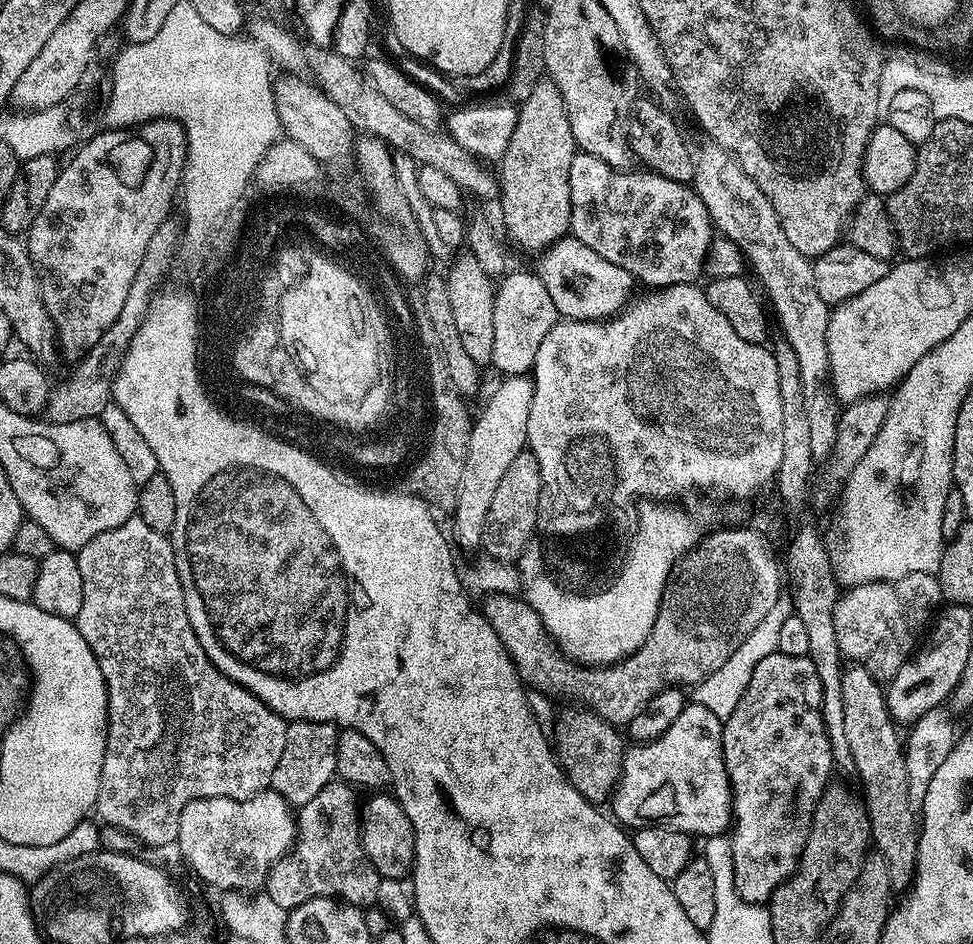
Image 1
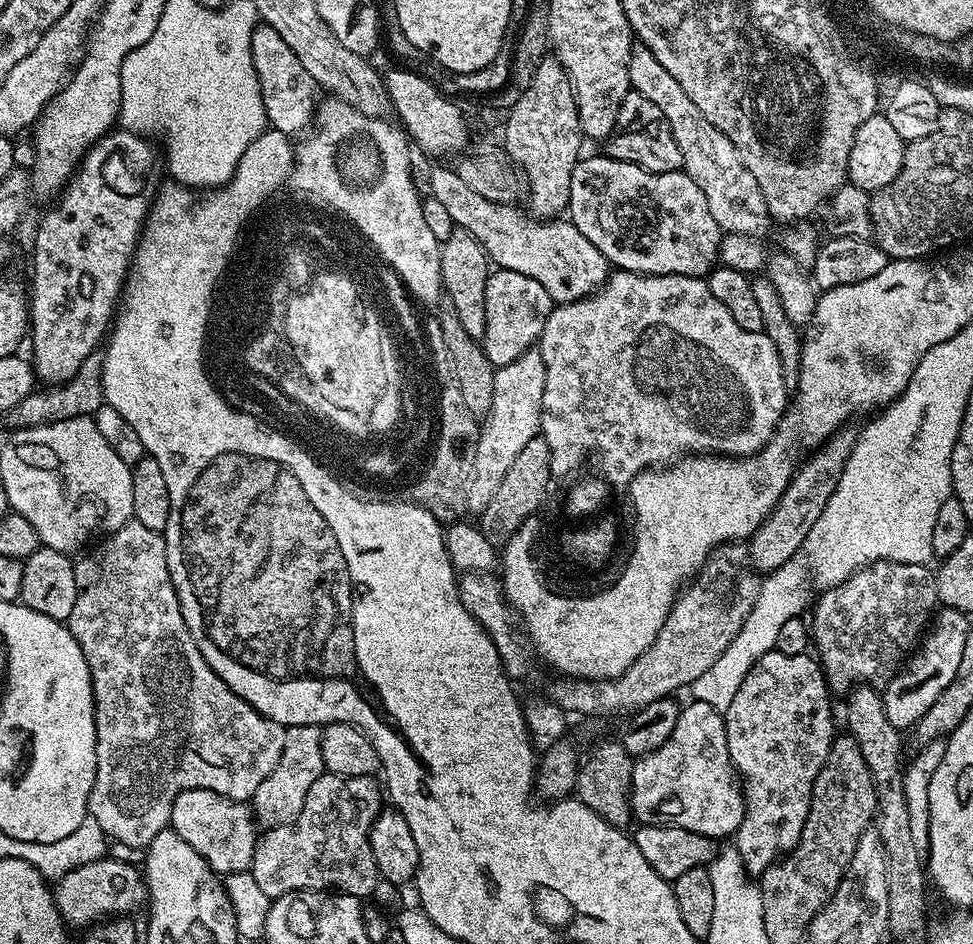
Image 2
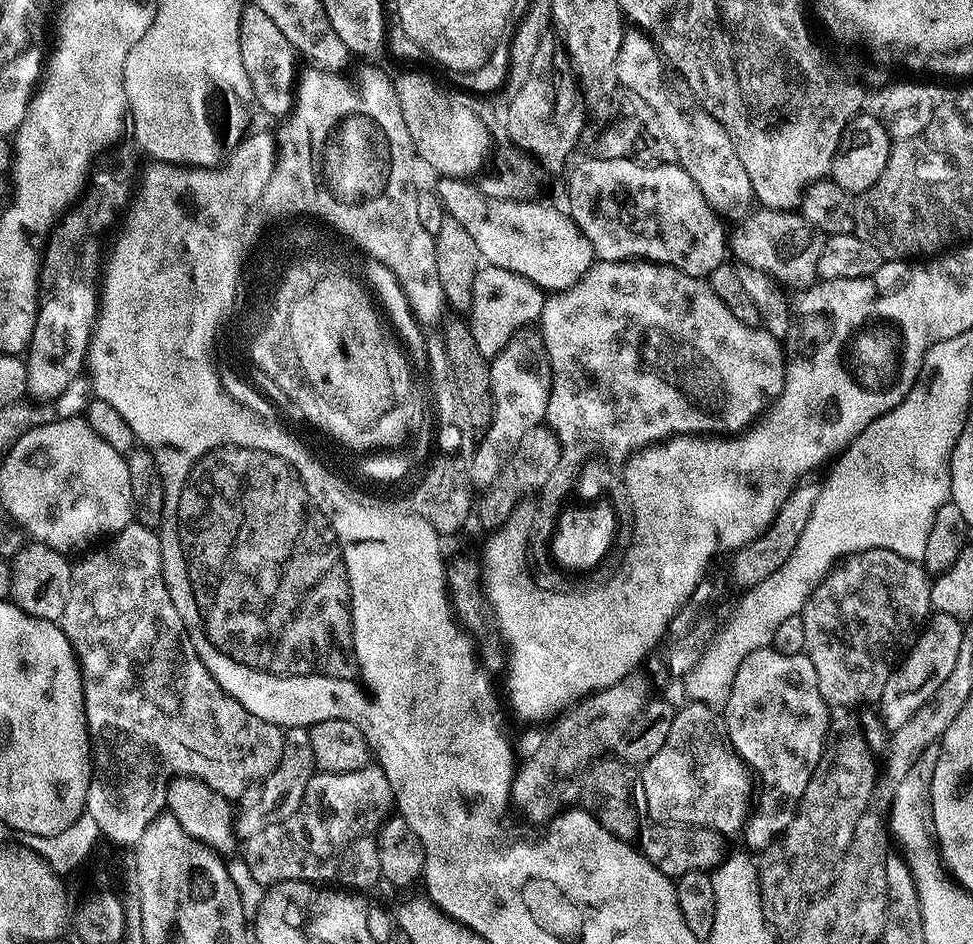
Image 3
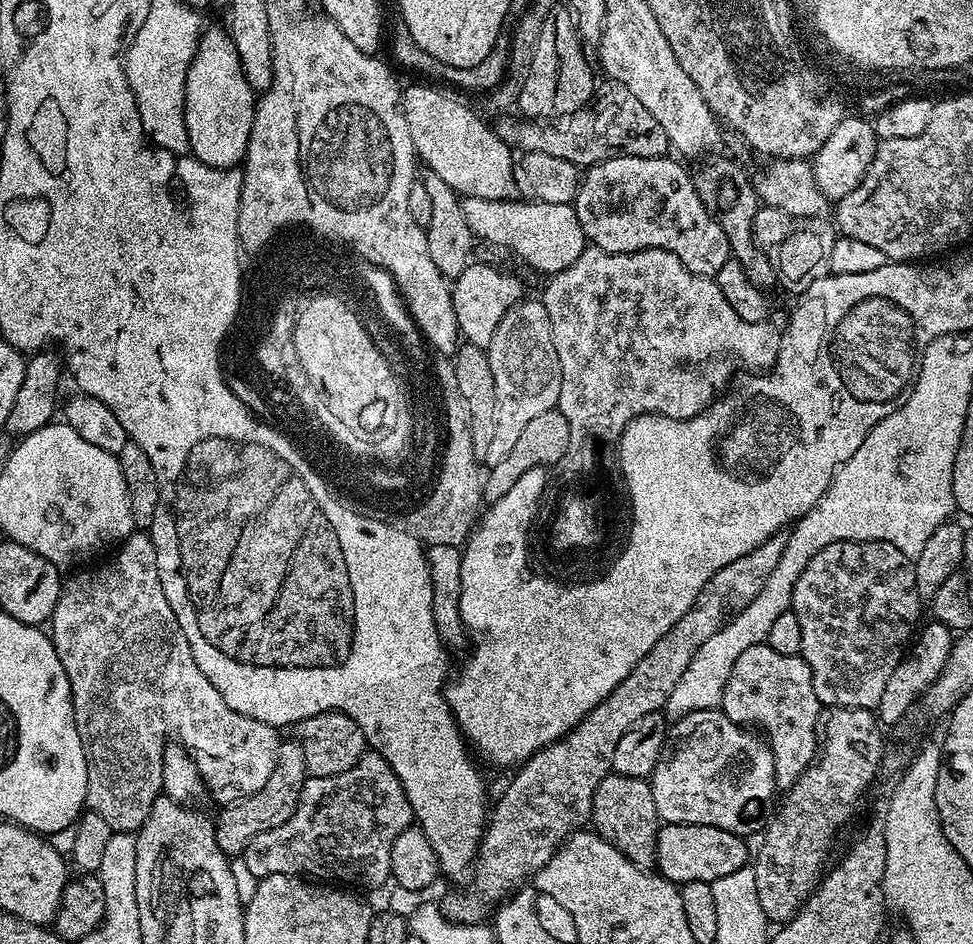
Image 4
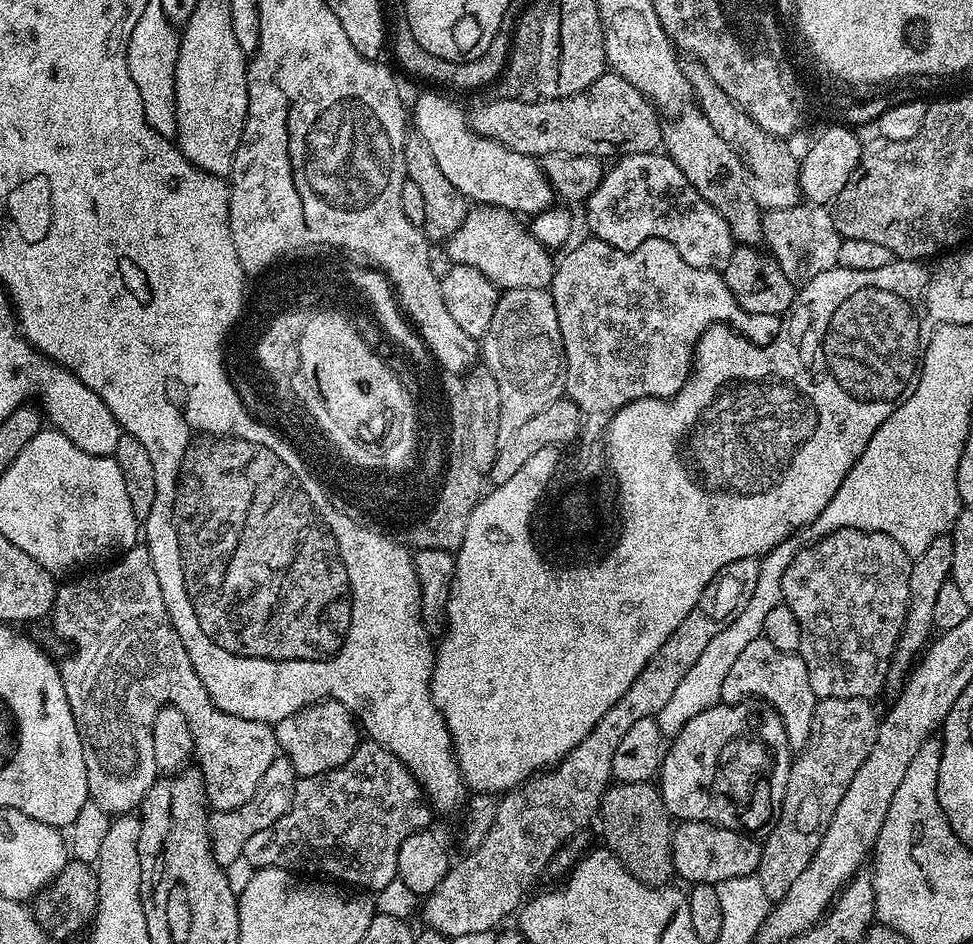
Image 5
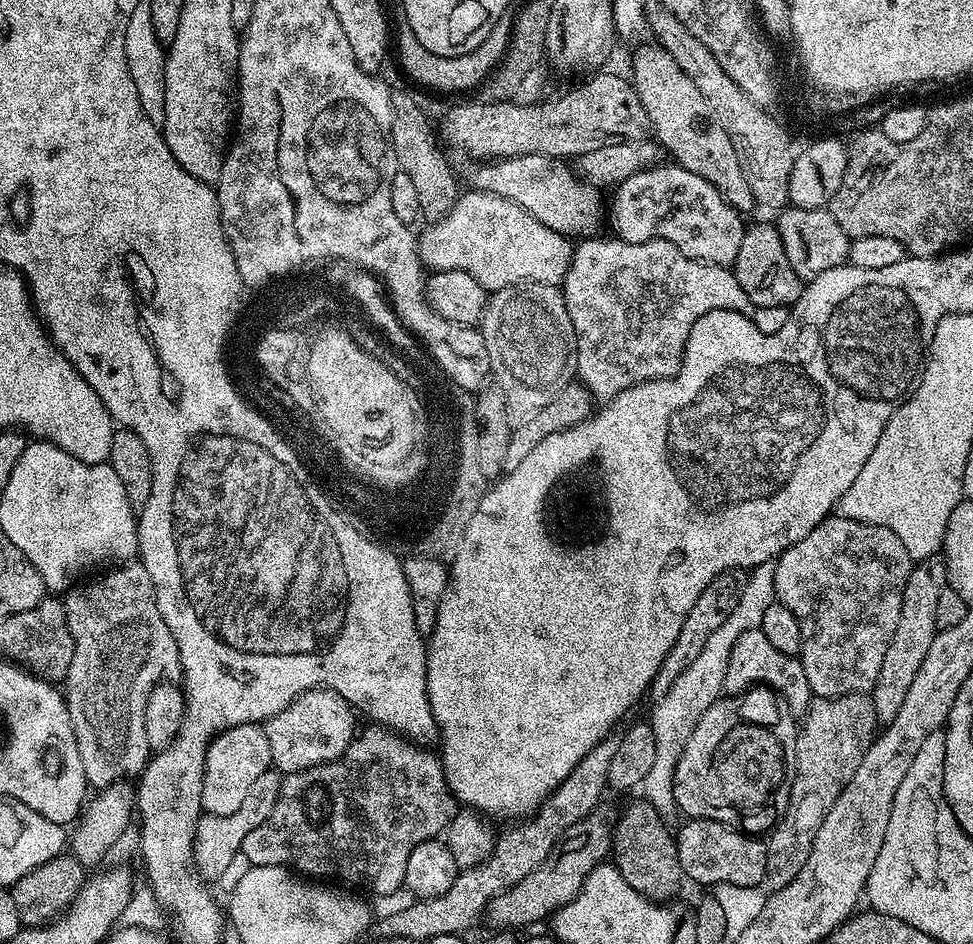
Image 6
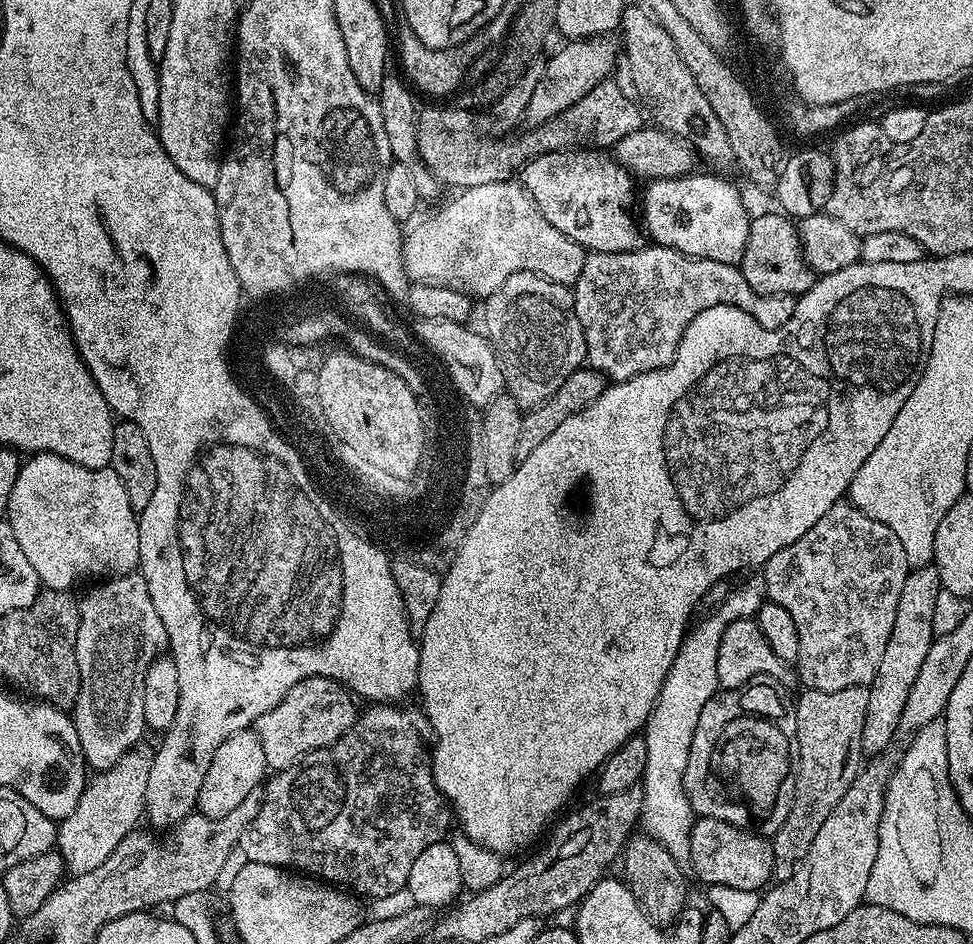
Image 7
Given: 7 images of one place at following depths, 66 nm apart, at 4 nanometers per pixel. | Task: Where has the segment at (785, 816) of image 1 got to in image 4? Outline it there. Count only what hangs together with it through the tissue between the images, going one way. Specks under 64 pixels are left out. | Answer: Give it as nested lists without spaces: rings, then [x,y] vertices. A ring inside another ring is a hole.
[[[767,642],[758,646],[750,646],[750,650],[742,650],[738,662],[734,662],[734,670],[730,670],[730,678],[726,682],[726,690],[722,694],[720,708],[726,714],[726,718],[730,718],[741,726],[751,726],[766,737],[768,747],[774,754],[777,789],[787,790],[796,785],[801,774],[816,759],[818,755],[818,725],[822,720],[822,705],[818,694],[814,694],[810,666],[804,661],[803,656],[778,654]]]

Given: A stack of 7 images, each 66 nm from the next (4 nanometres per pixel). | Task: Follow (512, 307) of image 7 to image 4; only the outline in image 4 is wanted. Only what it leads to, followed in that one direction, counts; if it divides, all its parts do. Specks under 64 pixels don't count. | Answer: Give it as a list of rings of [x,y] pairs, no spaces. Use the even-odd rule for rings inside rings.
[[[525,298],[511,308],[498,322],[494,338],[486,350],[490,370],[494,373],[496,395],[496,425],[486,457],[489,465],[502,462],[538,414],[553,411],[560,403],[562,370],[558,366],[558,350],[554,350],[554,329],[550,327],[550,314],[546,314],[543,299]]]

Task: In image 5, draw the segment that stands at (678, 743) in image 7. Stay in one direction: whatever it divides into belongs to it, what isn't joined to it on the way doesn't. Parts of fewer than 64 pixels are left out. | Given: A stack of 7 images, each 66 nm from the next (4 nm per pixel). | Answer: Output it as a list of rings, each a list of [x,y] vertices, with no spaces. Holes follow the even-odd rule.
[[[796,538],[784,540],[778,546],[770,549],[760,560],[758,582],[754,585],[754,594],[750,594],[750,602],[746,602],[746,610],[742,610],[742,614],[735,616],[725,628],[718,630],[718,634],[714,634],[714,638],[710,638],[710,643],[707,644],[706,650],[702,650],[698,662],[694,662],[694,666],[690,666],[686,678],[682,678],[682,682],[678,682],[678,690],[674,690],[674,694],[667,700],[666,706],[662,706],[662,710],[657,714],[656,721],[665,738],[677,736],[682,730],[682,726],[686,726],[686,722],[690,722],[690,718],[694,718],[694,714],[702,714],[702,710],[721,703],[722,682],[726,679],[730,666],[734,666],[738,654],[742,654],[742,650],[746,650],[746,646],[750,646],[750,642],[763,637],[763,623],[766,614],[782,603],[782,574],[802,547],[801,541],[798,541],[799,539]]]

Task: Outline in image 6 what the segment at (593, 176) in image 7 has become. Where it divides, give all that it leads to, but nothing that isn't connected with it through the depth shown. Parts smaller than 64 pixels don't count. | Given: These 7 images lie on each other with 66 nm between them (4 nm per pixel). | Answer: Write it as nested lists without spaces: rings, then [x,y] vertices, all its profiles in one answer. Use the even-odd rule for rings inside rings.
[[[526,154],[509,160],[480,162],[472,172],[471,187],[478,192],[498,194],[510,198],[526,210],[542,226],[569,238],[592,238],[606,224],[606,200],[600,197],[601,189],[581,182],[575,171],[563,159],[538,154]]]

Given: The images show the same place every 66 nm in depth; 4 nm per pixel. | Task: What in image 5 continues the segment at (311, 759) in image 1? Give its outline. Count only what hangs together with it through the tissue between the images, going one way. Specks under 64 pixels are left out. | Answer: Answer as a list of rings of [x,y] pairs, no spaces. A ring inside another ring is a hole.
[[[277,754],[274,762],[266,769],[266,774],[262,774],[262,782],[258,782],[258,790],[250,802],[242,802],[234,810],[225,812],[213,811],[208,818],[208,837],[212,839],[212,853],[220,864],[220,867],[227,869],[230,862],[241,859],[244,854],[246,842],[258,834],[258,830],[266,830],[282,818],[292,805],[294,790],[296,789],[297,774],[290,758],[283,754]]]

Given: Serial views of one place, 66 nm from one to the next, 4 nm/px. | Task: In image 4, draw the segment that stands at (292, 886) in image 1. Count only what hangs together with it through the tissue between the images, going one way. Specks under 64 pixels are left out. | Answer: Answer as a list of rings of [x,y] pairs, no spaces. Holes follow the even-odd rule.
[[[368,750],[353,768],[342,774],[308,776],[300,791],[300,801],[294,814],[290,814],[282,826],[274,826],[255,836],[246,846],[242,859],[250,874],[257,878],[284,874],[319,878],[324,882],[339,882],[344,886],[361,884],[364,888],[376,888],[379,884],[389,883],[392,875],[390,846],[394,846],[394,838],[409,828],[413,820],[412,807],[402,790],[398,774],[394,774],[384,756]]]

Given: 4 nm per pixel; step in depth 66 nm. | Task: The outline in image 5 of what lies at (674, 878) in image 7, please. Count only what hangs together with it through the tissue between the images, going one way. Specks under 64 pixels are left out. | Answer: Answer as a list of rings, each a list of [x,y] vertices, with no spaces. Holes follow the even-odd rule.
[[[613,783],[600,799],[598,825],[604,831],[603,843],[616,856],[622,866],[638,882],[652,888],[662,888],[673,879],[672,871],[672,830],[673,821],[660,800],[660,790],[655,783],[622,784]]]

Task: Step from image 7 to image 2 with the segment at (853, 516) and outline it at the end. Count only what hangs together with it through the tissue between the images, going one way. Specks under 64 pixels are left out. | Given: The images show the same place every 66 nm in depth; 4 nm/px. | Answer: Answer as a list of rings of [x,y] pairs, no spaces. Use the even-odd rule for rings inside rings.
[[[874,560],[871,564],[865,564],[857,568],[856,573],[850,578],[846,578],[841,584],[834,584],[823,589],[824,592],[820,597],[815,597],[814,607],[811,609],[812,618],[810,617],[810,640],[816,646],[815,655],[818,657],[818,663],[824,670],[824,678],[827,681],[829,689],[833,693],[841,692],[847,694],[857,686],[867,686],[877,690],[883,690],[886,685],[895,678],[902,665],[907,661],[910,653],[917,647],[922,633],[929,627],[930,621],[934,615],[934,609],[937,607],[936,598],[936,578],[931,571],[922,564],[899,564],[893,560]]]

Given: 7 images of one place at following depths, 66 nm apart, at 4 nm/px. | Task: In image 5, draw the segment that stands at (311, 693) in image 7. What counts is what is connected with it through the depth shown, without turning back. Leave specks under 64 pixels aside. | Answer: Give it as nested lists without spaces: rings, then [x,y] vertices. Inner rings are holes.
[[[327,699],[309,704],[307,708],[290,714],[290,718],[282,718],[274,727],[277,749],[290,758],[300,778],[340,768],[352,757],[357,744],[362,740],[356,717],[337,700]]]

